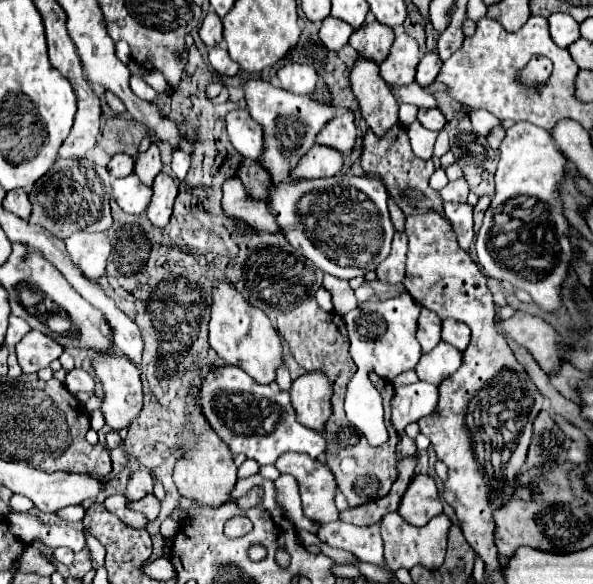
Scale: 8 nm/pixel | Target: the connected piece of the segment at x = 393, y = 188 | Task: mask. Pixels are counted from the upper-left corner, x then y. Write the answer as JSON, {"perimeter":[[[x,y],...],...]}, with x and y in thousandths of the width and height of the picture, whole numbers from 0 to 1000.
{"perimeter":[[[668,211],[644,235],[631,231],[631,224],[621,221],[614,231],[614,255],[610,255],[607,283],[621,300],[641,303],[648,310],[648,317],[654,320],[654,327],[661,330],[661,337],[668,341],[681,368],[702,368],[702,365],[718,365],[718,361],[745,365],[745,341],[722,317],[722,307],[732,296],[732,283],[728,276],[705,272],[698,262],[691,265],[691,241],[688,241],[685,217],[678,211]]]}

